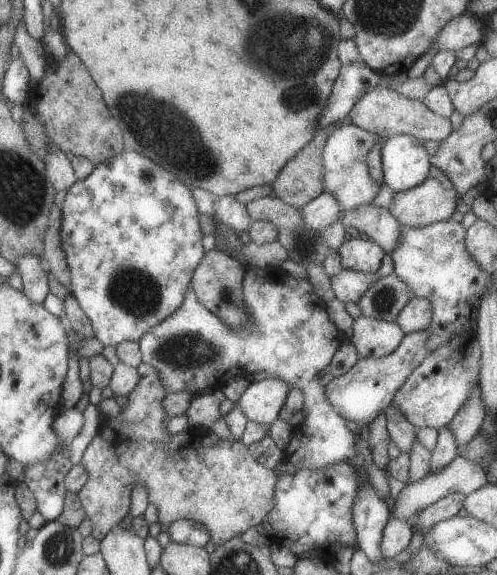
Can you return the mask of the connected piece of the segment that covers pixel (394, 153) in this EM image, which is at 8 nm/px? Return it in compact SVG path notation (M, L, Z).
M408 134L390 135L383 139L382 146L380 146L380 158L383 184L394 192L418 186L423 180L426 180L431 167L430 155L422 146L422 141Z

